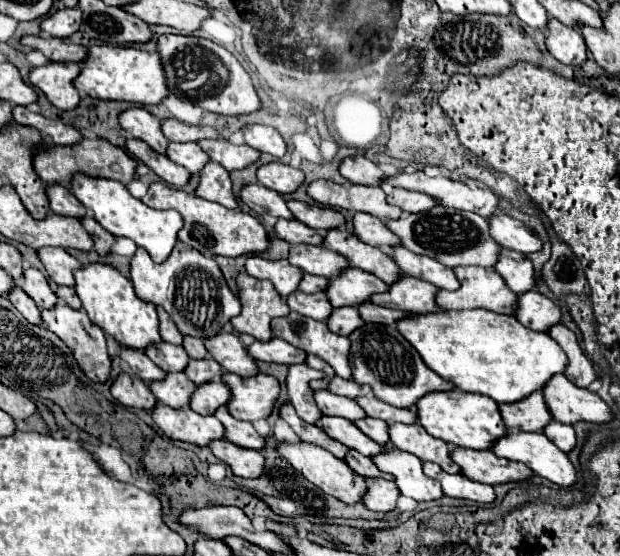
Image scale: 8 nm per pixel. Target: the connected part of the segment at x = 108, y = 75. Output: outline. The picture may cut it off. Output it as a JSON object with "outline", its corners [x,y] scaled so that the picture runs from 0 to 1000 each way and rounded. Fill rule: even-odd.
{"outline":[[[150,83],[144,86],[144,104],[131,122],[124,147],[118,147],[134,173],[156,180],[192,180],[231,191],[260,187],[276,165],[266,147],[266,126],[260,101],[253,94],[231,94],[215,83]]]}

